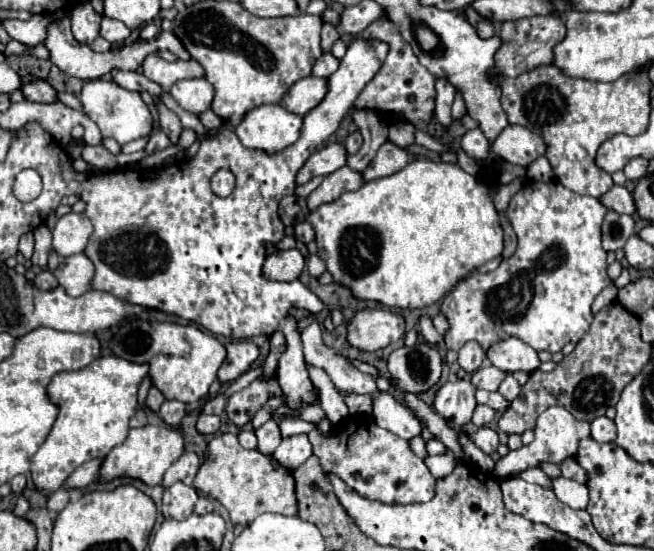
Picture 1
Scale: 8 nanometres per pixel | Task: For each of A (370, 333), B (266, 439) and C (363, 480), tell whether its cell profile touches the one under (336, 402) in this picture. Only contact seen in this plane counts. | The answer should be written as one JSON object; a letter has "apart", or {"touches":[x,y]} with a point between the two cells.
{"A":"apart","B":"apart","C":{"touches":[341,420]}}

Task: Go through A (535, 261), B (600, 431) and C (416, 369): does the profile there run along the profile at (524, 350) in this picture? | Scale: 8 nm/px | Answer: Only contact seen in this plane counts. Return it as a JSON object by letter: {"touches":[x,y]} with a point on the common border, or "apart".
{"A":{"touches":[517,338]},"B":"apart","C":"apart"}

